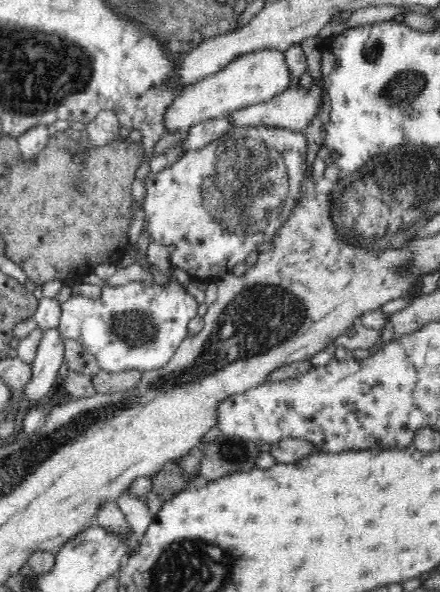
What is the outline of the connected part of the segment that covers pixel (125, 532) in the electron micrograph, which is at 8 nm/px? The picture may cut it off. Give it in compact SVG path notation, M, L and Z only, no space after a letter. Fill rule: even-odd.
M105 503L97 512L96 523L101 525L105 530L116 534L125 544L127 555L133 554L139 550L141 537L131 528L131 523L118 507L117 503Z

